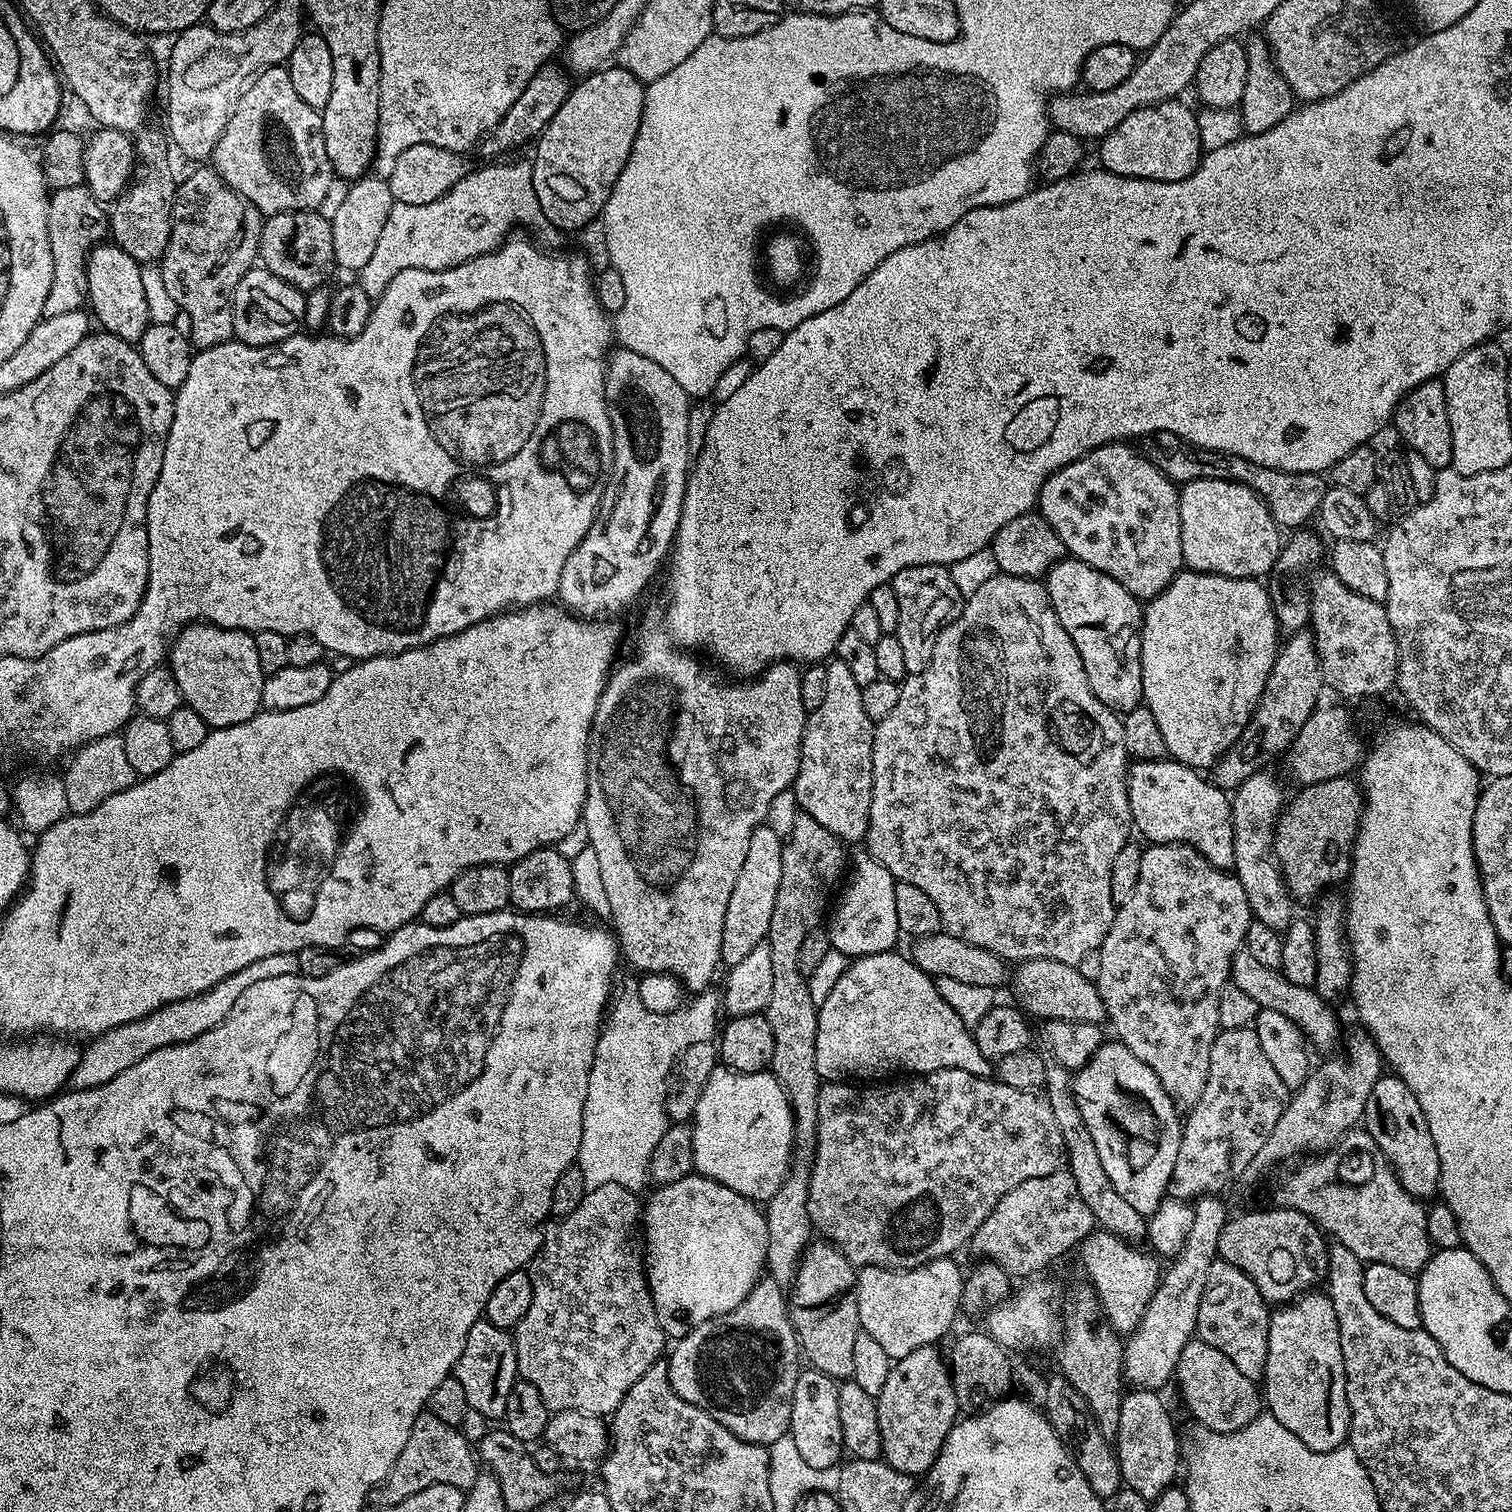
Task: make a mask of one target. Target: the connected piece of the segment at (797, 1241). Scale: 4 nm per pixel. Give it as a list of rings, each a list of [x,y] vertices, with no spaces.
[[[797,815],[782,850],[782,882],[778,882],[774,914],[770,914],[766,937],[766,942],[770,945],[770,963],[774,966],[774,986],[770,990],[770,1002],[766,1009],[770,1030],[774,1030],[774,1058],[770,1071],[788,1095],[792,1107],[794,1147],[788,1177],[782,1182],[782,1186],[778,1186],[778,1194],[771,1196],[762,1208],[768,1231],[764,1263],[770,1279],[778,1282],[778,1286],[785,1290],[791,1289],[796,1267],[814,1238],[812,1219],[808,1213],[808,1187],[812,1159],[816,1153],[818,1094],[822,1083],[816,1069],[818,1005],[814,998],[810,998],[808,981],[798,970],[798,950],[806,934],[810,934],[810,930],[821,923],[829,907],[828,895],[831,894],[832,887],[834,892],[845,875],[844,851],[844,841],[830,834],[826,826],[814,822],[814,818],[809,816]]]

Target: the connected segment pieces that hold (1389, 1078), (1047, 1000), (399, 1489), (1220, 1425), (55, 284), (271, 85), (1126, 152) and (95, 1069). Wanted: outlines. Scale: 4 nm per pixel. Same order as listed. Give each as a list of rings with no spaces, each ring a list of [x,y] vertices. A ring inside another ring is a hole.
[[[1382,1074],[1370,1090],[1370,1098],[1364,1103],[1363,1127],[1372,1136],[1373,1142],[1386,1154],[1388,1164],[1396,1173],[1398,1182],[1409,1194],[1421,1202],[1428,1202],[1440,1190],[1440,1163],[1438,1146],[1430,1138],[1430,1126],[1426,1126],[1426,1114],[1418,1106],[1418,1098],[1395,1074]]]
[[[1054,959],[1021,961],[1011,973],[1010,985],[1015,1003],[1031,1017],[1043,1021],[1078,1021],[1080,1024],[1100,1024],[1107,1019],[1105,1004],[1095,981],[1082,976],[1077,965],[1057,962]]]
[[[425,1410],[414,1422],[410,1438],[406,1438],[406,1446],[402,1446],[402,1454],[398,1454],[396,1464],[388,1471],[387,1478],[370,1490],[367,1503],[371,1507],[373,1504],[376,1510],[382,1506],[398,1506],[398,1502],[410,1494],[426,1490],[426,1486],[439,1484],[467,1490],[474,1486],[477,1475],[478,1460],[473,1445],[460,1433],[459,1427],[442,1422],[442,1418]]]
[[[1193,1338],[1182,1350],[1176,1363],[1175,1383],[1180,1383],[1180,1394],[1192,1411],[1195,1423],[1212,1432],[1242,1430],[1262,1412],[1262,1392],[1257,1381],[1246,1378],[1222,1350],[1214,1350],[1204,1340]]]
[[[84,184],[78,186],[66,186],[65,188],[57,188],[48,197],[48,233],[50,234],[50,255],[54,257],[54,279],[50,281],[50,294],[46,294],[46,304],[44,306],[43,318],[55,318],[57,314],[70,314],[71,312],[79,313],[80,307],[88,304],[88,255],[92,253],[92,249],[101,243],[109,235],[108,226],[109,213],[106,211],[105,205],[94,198],[92,191]]]
[[[287,67],[263,69],[241,91],[210,157],[211,167],[267,218],[283,212],[306,212],[319,209],[326,190],[334,183],[332,163],[326,154],[324,121],[317,109],[306,106],[290,83]]]
[[[1179,99],[1167,100],[1134,110],[1134,114],[1122,118],[1122,122],[1118,122],[1118,126],[1099,141],[1099,167],[1119,176],[1175,184],[1194,174],[1202,159],[1198,122],[1196,112],[1180,103]]]
[[[296,953],[269,954],[266,958],[258,958],[258,962],[250,962],[250,966],[242,966],[242,970],[230,974],[230,978],[222,978],[218,986],[207,988],[197,996],[170,1002],[154,1010],[149,1016],[106,1030],[100,1036],[89,1039],[88,1049],[80,1052],[80,1061],[72,1072],[71,1087],[76,1090],[97,1088],[110,1082],[110,1078],[118,1078],[122,1070],[134,1066],[134,1062],[142,1062],[142,1058],[146,1058],[146,1054],[154,1054],[154,1050],[185,1044],[198,1038],[198,1034],[206,1034],[206,1030],[214,1030],[214,1026],[221,1024],[226,1014],[230,1014],[234,1002],[238,1002],[238,997],[242,995],[242,990],[247,990],[249,986],[254,986],[254,982],[262,982],[266,978],[297,975],[299,970]]]

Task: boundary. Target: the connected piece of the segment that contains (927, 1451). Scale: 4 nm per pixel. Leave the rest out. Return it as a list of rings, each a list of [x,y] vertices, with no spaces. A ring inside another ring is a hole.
[[[927,1344],[914,1354],[906,1354],[906,1358],[895,1361],[886,1378],[886,1386],[882,1386],[882,1394],[876,1398],[876,1409],[878,1410],[878,1430],[884,1443],[882,1459],[894,1470],[913,1478],[923,1477],[924,1473],[932,1469],[932,1464],[938,1458],[950,1430],[958,1422],[958,1405],[954,1386],[952,1385],[952,1373],[949,1361],[939,1352],[939,1347]]]

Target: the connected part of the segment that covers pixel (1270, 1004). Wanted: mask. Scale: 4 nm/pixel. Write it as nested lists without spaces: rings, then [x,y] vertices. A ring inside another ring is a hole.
[[[1241,946],[1234,954],[1230,980],[1241,987],[1248,997],[1254,998],[1261,1009],[1278,1010],[1278,1014],[1286,1014],[1286,1018],[1290,1018],[1290,1022],[1300,1028],[1301,1034],[1315,1051],[1317,1048],[1320,1052],[1328,1052],[1335,1046],[1336,1039],[1340,1036],[1340,1020],[1332,1009],[1335,1007],[1320,997],[1315,987],[1294,986],[1294,982],[1287,980],[1279,968],[1262,966],[1262,962],[1257,962],[1246,946]]]

